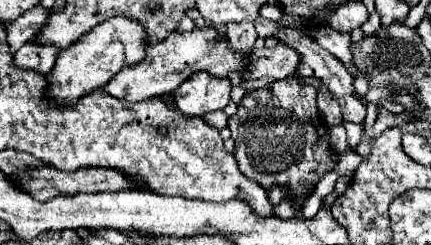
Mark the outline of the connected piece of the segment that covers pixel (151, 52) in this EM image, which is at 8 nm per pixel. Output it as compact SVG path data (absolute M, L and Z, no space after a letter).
M213 27L193 29L189 33L173 31L165 41L147 45L145 59L119 71L103 89L111 97L137 103L165 93L173 93L185 79L189 79L193 73L199 73L199 71L207 71L213 77L227 77L227 73L231 71L241 73L241 67L245 65L247 55L235 53L227 41L217 41L217 35L219 33Z

